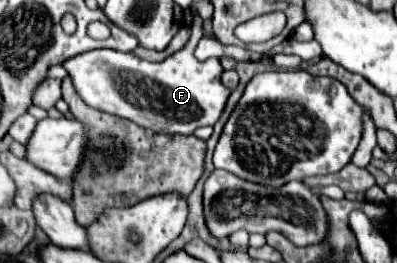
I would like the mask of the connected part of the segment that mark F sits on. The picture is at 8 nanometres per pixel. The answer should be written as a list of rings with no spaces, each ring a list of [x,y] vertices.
[[[183,48],[163,62],[149,62],[131,52],[89,50],[63,62],[75,90],[93,108],[127,118],[143,128],[169,134],[193,134],[195,128],[215,126],[231,88],[221,82],[223,66],[219,58],[199,62],[191,48]]]

